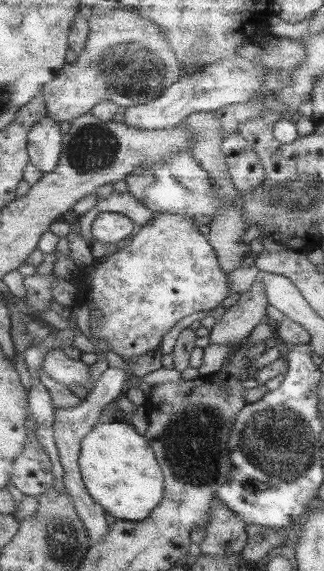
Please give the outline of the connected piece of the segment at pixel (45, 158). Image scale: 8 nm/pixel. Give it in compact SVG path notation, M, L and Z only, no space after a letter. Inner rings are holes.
M49 116L41 118L28 136L30 162L43 174L57 168L62 152L66 126Z

